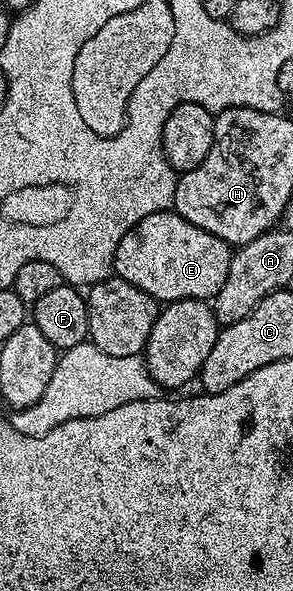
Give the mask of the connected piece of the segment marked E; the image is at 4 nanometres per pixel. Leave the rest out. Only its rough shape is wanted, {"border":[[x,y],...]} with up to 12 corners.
{"border":[[170,209],[119,241],[113,275],[162,304],[223,289],[230,244]]}

